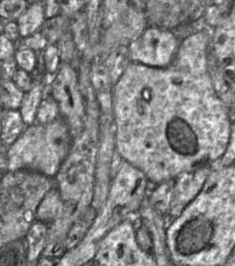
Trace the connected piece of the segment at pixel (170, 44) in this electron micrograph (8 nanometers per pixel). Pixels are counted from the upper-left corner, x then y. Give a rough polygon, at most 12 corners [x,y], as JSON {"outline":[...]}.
{"outline":[[148,26],[128,44],[130,60],[167,67],[180,40]]}

